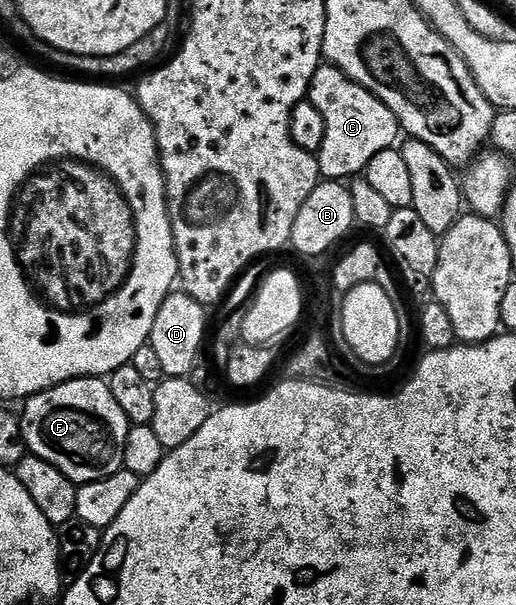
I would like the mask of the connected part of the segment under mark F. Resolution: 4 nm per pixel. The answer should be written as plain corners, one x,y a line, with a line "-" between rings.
76,377
73,381
35,393
27,398
23,405
24,442
28,444
29,454
46,459
46,463
54,463
54,467
58,467
62,475
75,481
77,486
90,483
94,479
106,479
106,475
114,475
124,468
126,435
130,426
126,415
122,415
122,407
118,407
107,380
98,377

